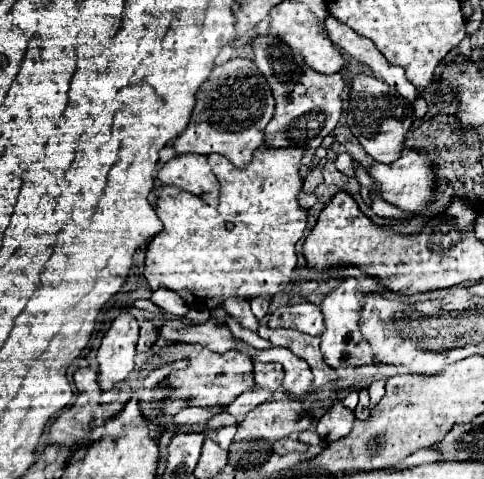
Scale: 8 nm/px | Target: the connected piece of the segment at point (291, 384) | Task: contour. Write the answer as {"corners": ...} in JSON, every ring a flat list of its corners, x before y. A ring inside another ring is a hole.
{"corners":[[235,340,235,346,239,352,251,356,251,360,273,360,279,362,285,370,285,378,283,378,283,388,287,394,295,396,295,398,303,398,307,396,307,392,313,392,313,374,311,368,305,360,297,358,289,348,283,346,271,346,267,350,259,350,249,346,243,340]]}

